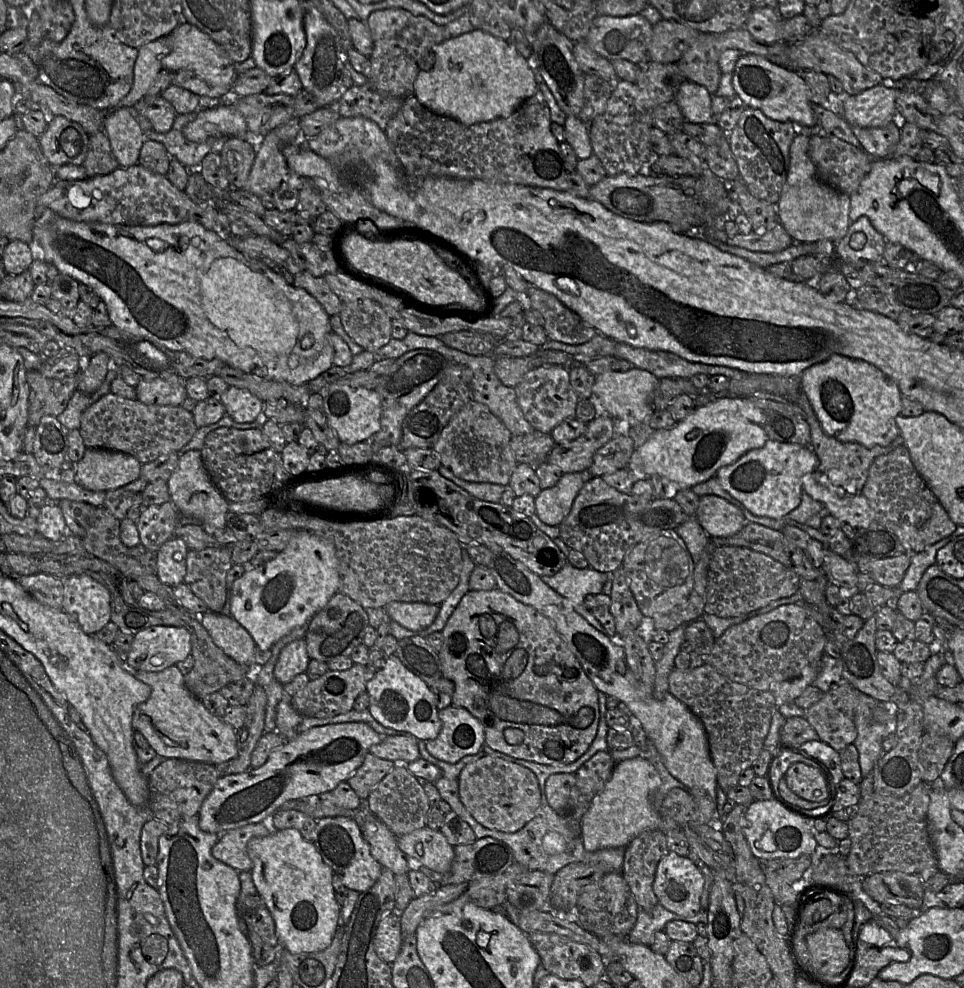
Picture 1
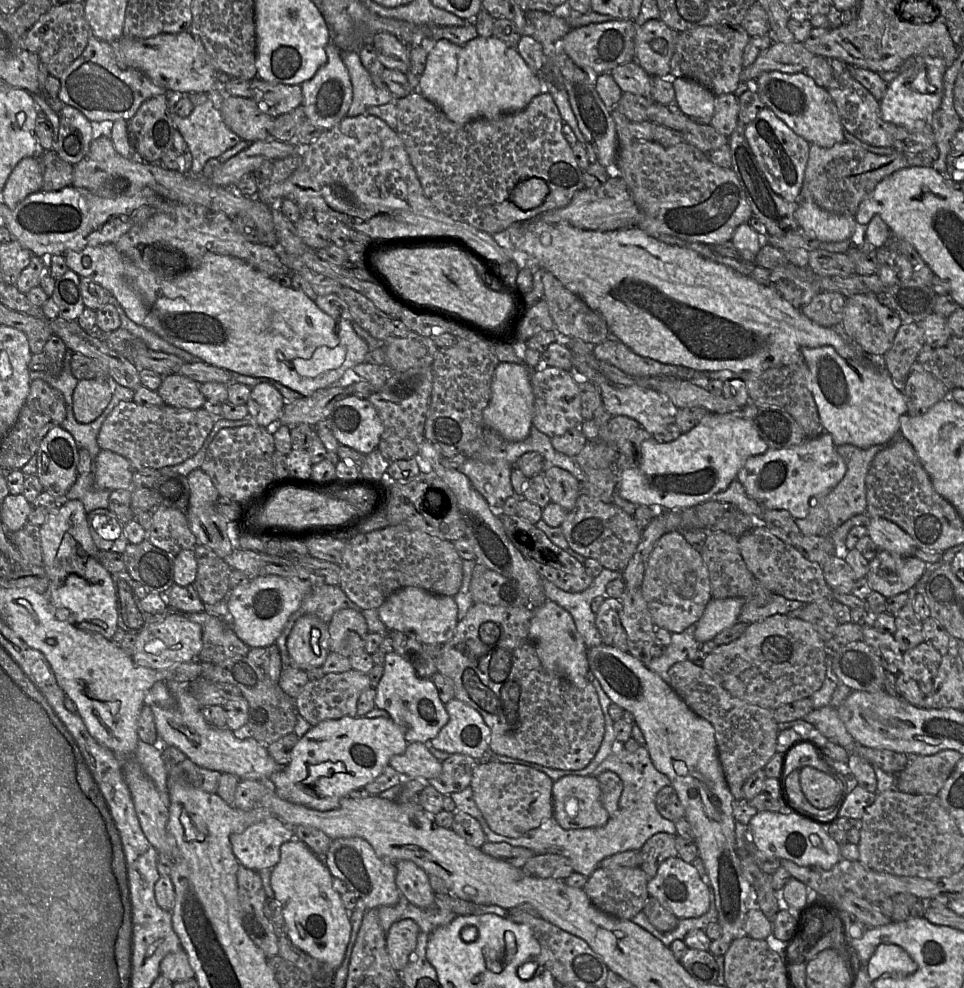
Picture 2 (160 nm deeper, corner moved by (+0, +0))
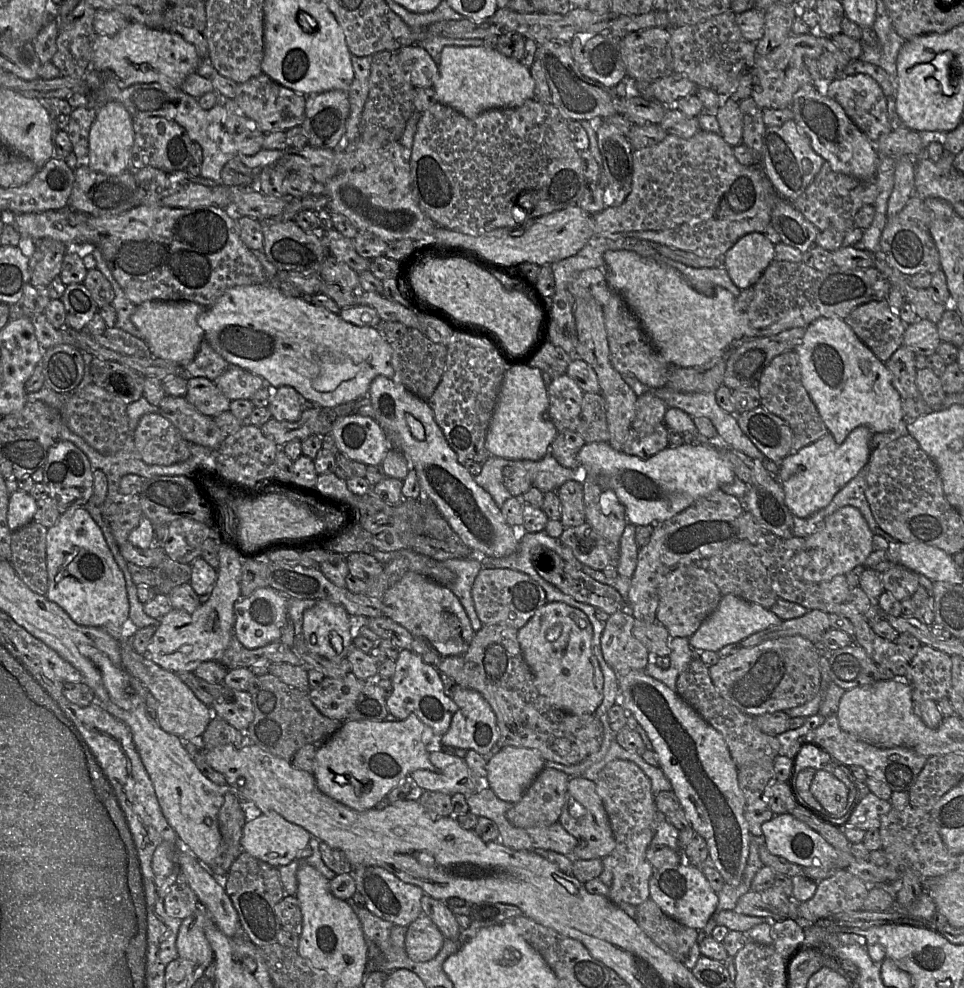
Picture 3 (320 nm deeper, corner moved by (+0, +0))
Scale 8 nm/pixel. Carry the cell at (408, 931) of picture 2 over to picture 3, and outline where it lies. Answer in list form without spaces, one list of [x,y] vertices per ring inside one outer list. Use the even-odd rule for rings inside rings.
[[[422,915],[407,927],[405,950],[410,959],[427,962],[436,957],[444,940],[445,937],[436,925]]]

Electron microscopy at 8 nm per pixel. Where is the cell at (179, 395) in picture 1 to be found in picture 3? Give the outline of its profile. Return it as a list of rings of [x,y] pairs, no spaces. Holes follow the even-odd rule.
[[[201,377],[188,379],[184,398],[200,413],[210,417],[229,411],[231,403],[214,381]]]

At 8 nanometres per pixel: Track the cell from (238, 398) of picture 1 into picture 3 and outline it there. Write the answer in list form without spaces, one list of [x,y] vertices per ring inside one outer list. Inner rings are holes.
[[[281,386],[274,388],[272,400],[268,409],[272,418],[278,421],[297,421],[303,410],[312,405],[295,388],[291,386]]]

